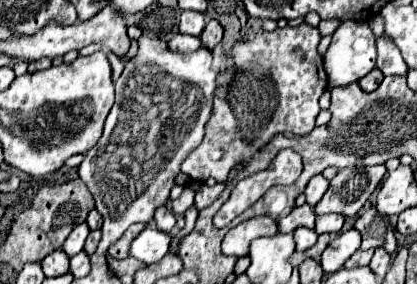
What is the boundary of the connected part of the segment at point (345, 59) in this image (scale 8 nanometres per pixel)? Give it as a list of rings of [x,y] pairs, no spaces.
[[[343,21],[333,33],[333,41],[327,53],[323,55],[323,67],[329,77],[331,87],[341,87],[341,85],[347,85],[347,83],[353,83],[365,77],[375,67],[375,57],[377,57],[375,35],[369,29],[369,25],[361,21]]]

